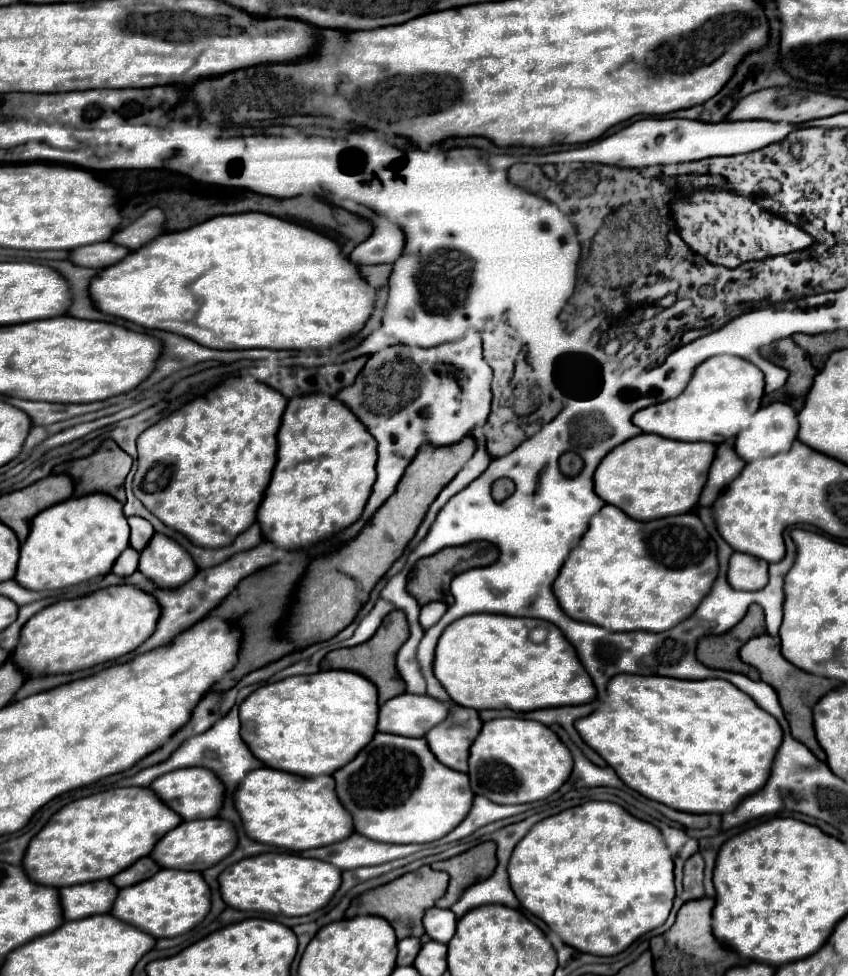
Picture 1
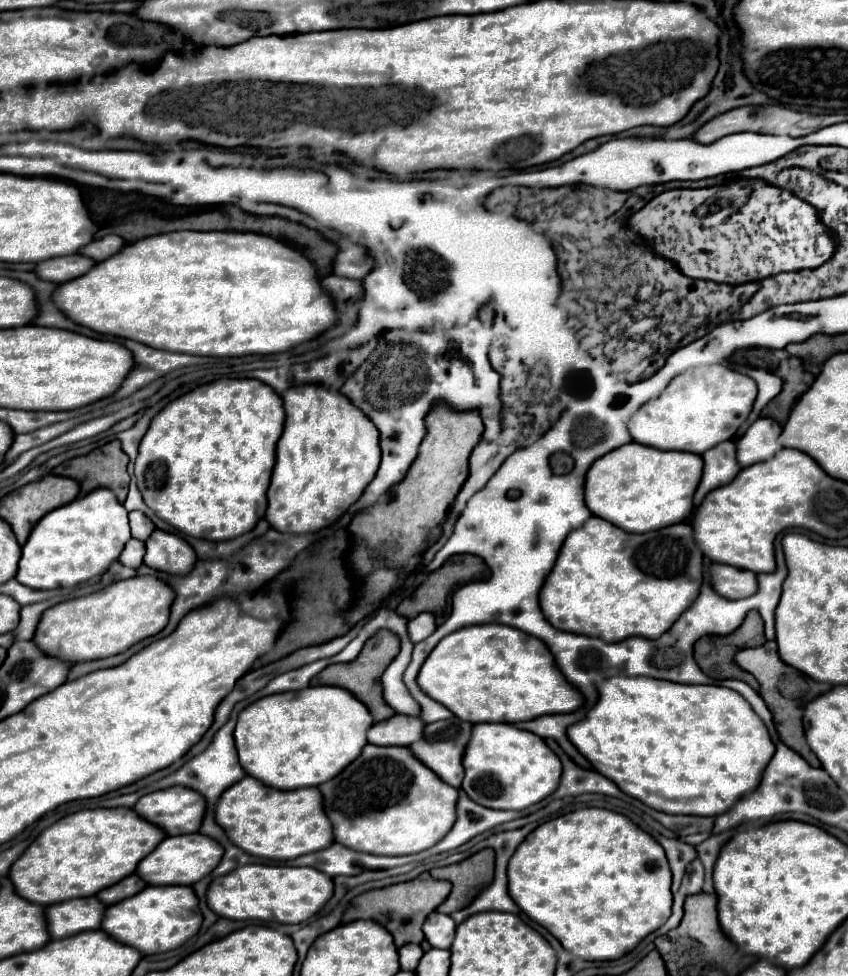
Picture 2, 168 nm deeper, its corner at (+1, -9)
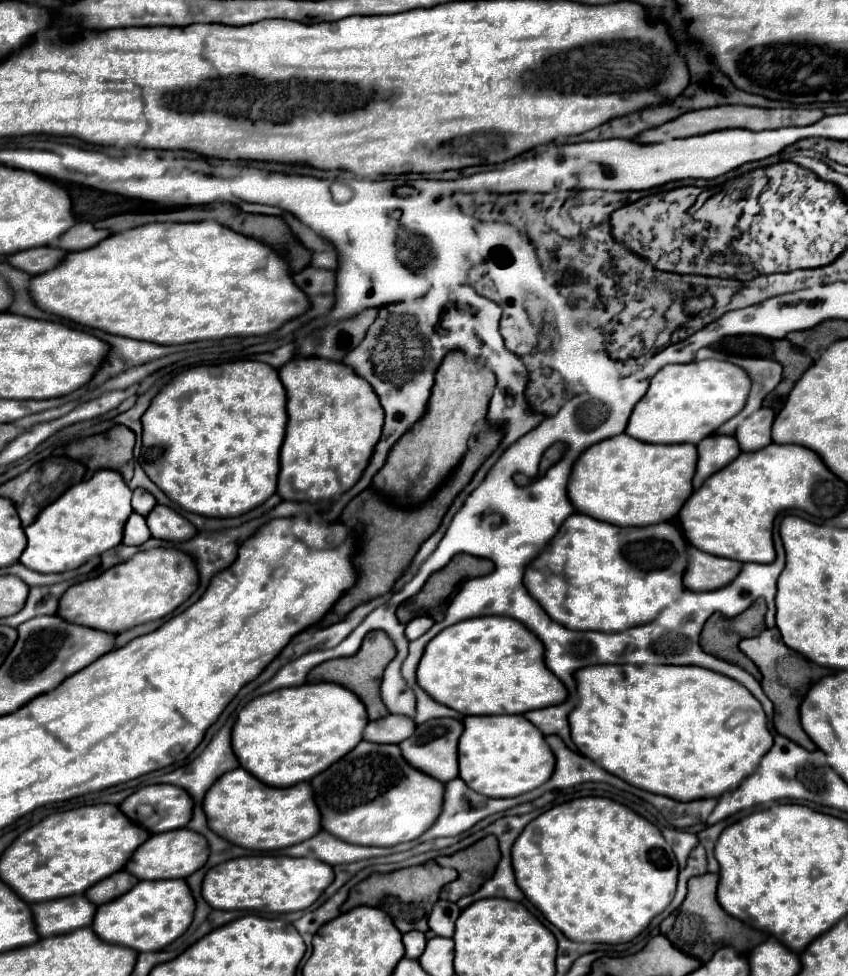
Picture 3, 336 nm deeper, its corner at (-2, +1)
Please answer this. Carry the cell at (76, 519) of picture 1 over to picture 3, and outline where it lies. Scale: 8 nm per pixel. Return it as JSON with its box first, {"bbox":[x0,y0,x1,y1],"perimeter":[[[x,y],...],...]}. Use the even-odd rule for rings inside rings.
{"bbox":[19,469,131,573],"perimeter":[[[99,469],[91,479],[71,485],[53,503],[49,503],[29,527],[25,527],[27,547],[19,561],[39,573],[77,569],[89,557],[101,555],[121,543],[123,525],[131,511],[131,489],[123,481],[121,473]]]}

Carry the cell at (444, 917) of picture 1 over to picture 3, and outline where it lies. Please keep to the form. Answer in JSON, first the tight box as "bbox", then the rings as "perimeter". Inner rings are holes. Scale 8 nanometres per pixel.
{"bbox":[429,899,461,937],"perimeter":[[[439,899],[429,915],[431,931],[435,931],[435,935],[439,935],[439,937],[453,937],[455,921],[457,921],[459,913],[461,913],[461,909],[457,907],[457,903]]]}

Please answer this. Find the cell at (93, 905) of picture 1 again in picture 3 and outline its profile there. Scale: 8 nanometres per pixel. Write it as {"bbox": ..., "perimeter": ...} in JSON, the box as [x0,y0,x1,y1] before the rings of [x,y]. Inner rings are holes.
{"bbox":[31,895,95,937],"perimeter":[[[73,895],[59,901],[35,903],[31,905],[31,913],[39,937],[53,937],[89,927],[91,917],[95,915],[95,905],[91,905],[85,895]]]}

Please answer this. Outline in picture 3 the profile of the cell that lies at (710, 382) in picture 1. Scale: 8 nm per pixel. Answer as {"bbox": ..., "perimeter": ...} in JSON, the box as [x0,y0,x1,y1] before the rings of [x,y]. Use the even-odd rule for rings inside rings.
{"bbox":[625,361,751,443],"perimeter":[[[693,361],[685,365],[665,365],[651,379],[651,385],[645,397],[635,405],[625,433],[647,443],[699,443],[703,437],[711,435],[725,421],[735,417],[745,407],[747,393],[751,389],[751,381],[747,381],[747,373],[729,361]]]}

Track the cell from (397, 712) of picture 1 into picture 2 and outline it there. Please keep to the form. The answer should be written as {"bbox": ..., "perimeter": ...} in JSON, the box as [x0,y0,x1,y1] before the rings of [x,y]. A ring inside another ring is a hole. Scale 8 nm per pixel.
{"bbox":[368,715,426,745],"perimeter":[[[392,715],[386,721],[374,723],[374,727],[368,731],[368,743],[376,745],[404,745],[416,743],[424,735],[426,723],[420,717],[412,715]]]}

